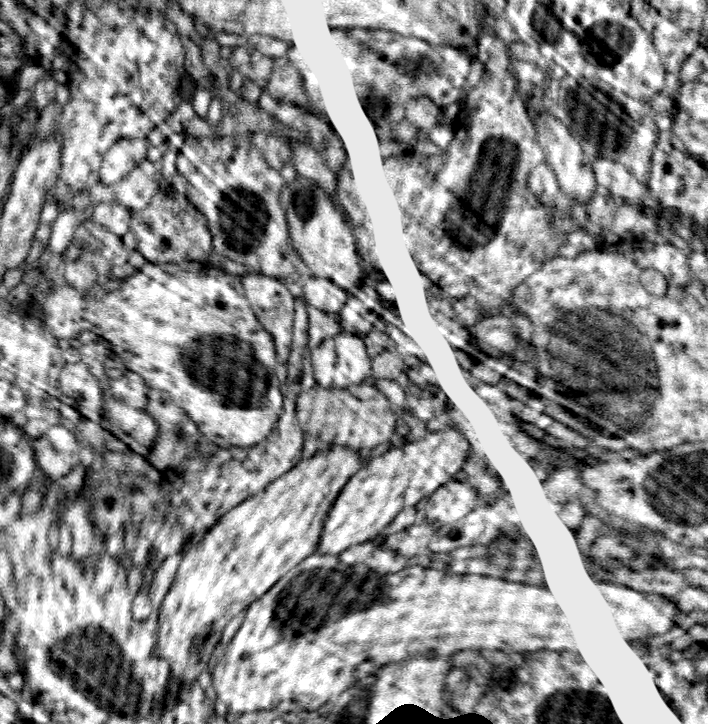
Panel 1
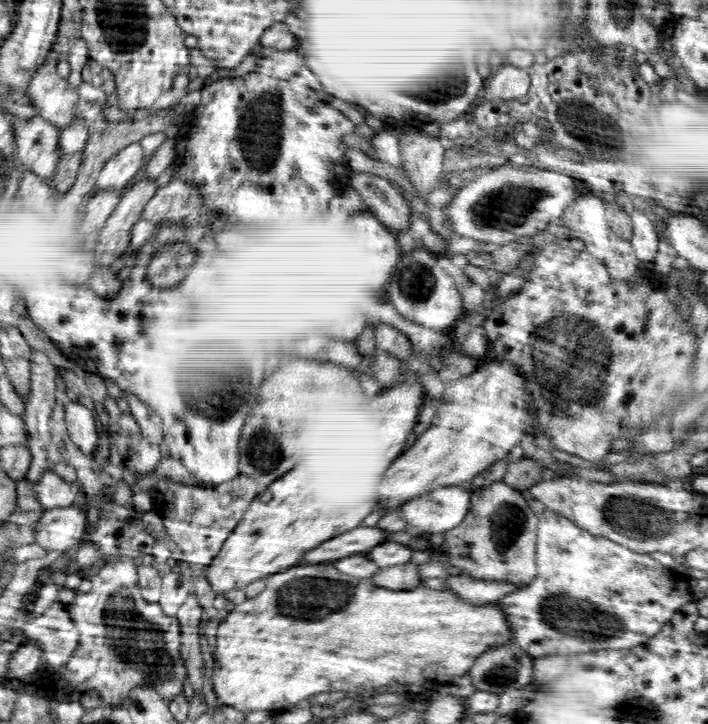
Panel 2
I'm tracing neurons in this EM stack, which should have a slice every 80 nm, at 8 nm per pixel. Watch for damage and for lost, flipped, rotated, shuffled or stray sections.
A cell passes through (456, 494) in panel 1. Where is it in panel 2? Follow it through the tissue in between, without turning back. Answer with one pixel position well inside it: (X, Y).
(438, 511)

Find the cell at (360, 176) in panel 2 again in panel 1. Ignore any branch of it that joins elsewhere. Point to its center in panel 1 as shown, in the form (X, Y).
(306, 159)

